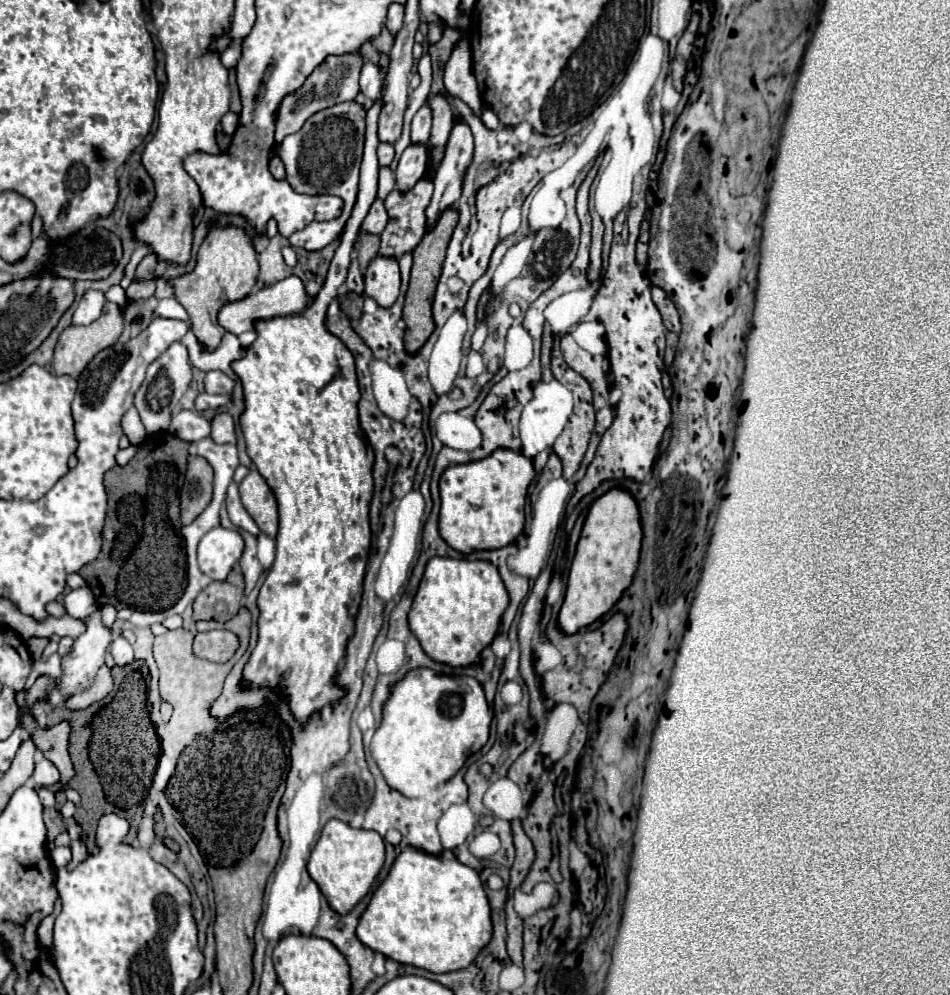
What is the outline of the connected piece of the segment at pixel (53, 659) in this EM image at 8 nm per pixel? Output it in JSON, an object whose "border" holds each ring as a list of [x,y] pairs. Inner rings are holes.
{"border":[[[51,654],[47,660],[37,660],[33,664],[33,670],[29,674],[29,680],[25,682],[25,690],[29,690],[33,686],[33,682],[39,678],[39,676],[49,676],[49,678],[59,678],[61,676],[61,658],[59,654]]]}

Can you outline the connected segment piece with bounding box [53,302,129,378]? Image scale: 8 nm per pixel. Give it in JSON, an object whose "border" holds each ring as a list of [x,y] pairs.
{"border":[[[107,302],[105,308],[103,308],[103,314],[101,314],[93,324],[89,324],[89,326],[69,326],[69,328],[65,328],[63,334],[61,334],[59,340],[57,340],[57,346],[55,346],[55,358],[53,358],[53,370],[55,370],[55,374],[69,374],[69,376],[77,378],[77,376],[85,370],[85,366],[89,364],[89,360],[91,360],[99,350],[103,350],[103,348],[107,348],[107,346],[113,346],[113,344],[119,340],[121,332],[123,332],[127,308],[129,308],[129,304],[127,304],[125,308],[121,308],[121,306],[117,306],[117,304]]]}

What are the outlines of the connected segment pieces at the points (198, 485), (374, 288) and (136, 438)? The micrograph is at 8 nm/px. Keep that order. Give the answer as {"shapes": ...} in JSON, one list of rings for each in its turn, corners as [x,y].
{"shapes":[[[[191,456],[181,490],[181,524],[191,524],[211,502],[213,468],[201,456]]],[[[373,256],[365,272],[365,294],[379,306],[391,306],[399,296],[399,262],[395,256]]],[[[129,408],[129,412],[125,412],[125,416],[121,418],[121,428],[123,428],[123,434],[129,438],[131,444],[141,444],[141,440],[147,436],[135,408]]]]}

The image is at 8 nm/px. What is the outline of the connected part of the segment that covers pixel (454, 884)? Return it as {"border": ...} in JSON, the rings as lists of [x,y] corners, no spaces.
{"border":[[[413,846],[405,848],[393,862],[389,876],[373,892],[369,906],[359,918],[357,938],[375,952],[401,962],[431,970],[435,974],[467,968],[491,940],[489,900],[477,872],[455,858],[433,856]]]}

